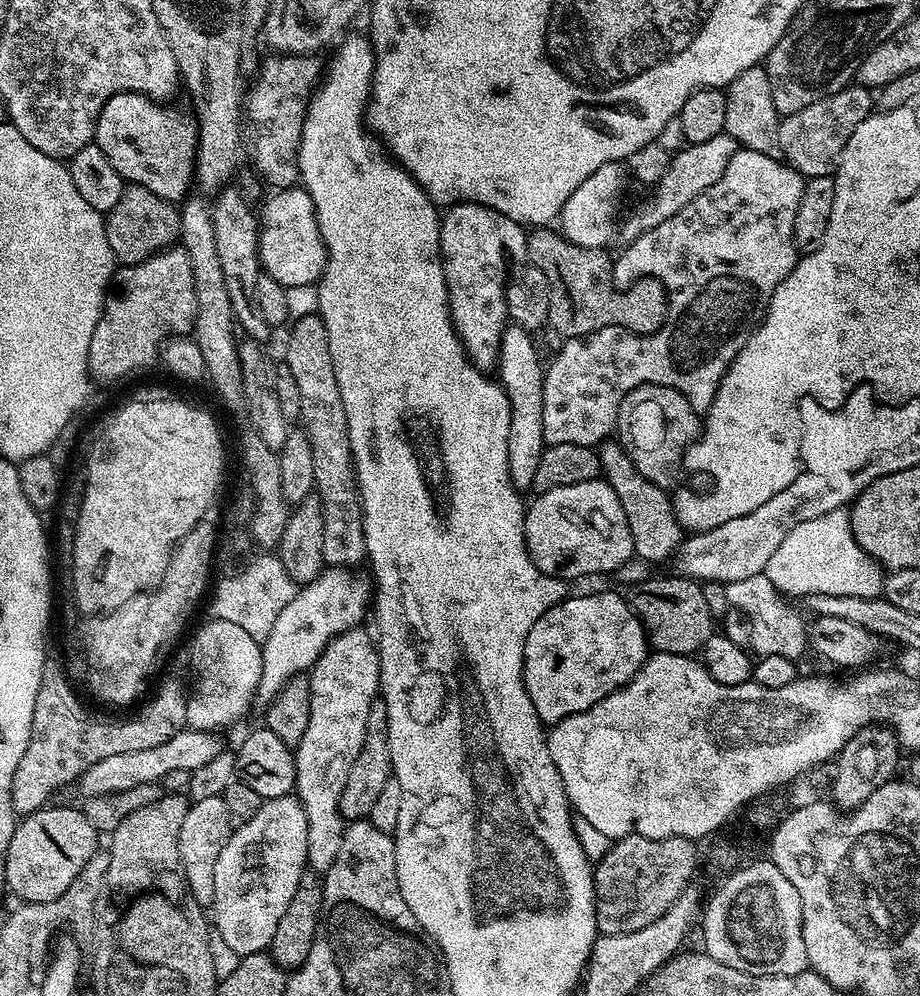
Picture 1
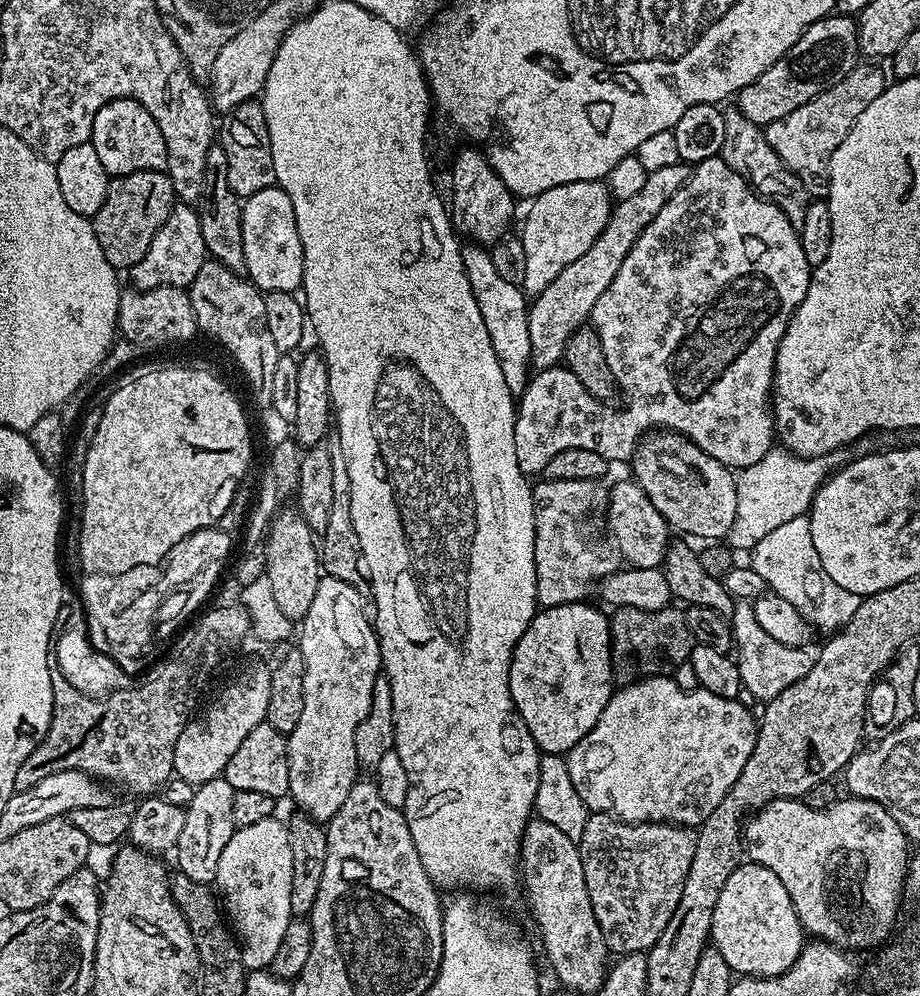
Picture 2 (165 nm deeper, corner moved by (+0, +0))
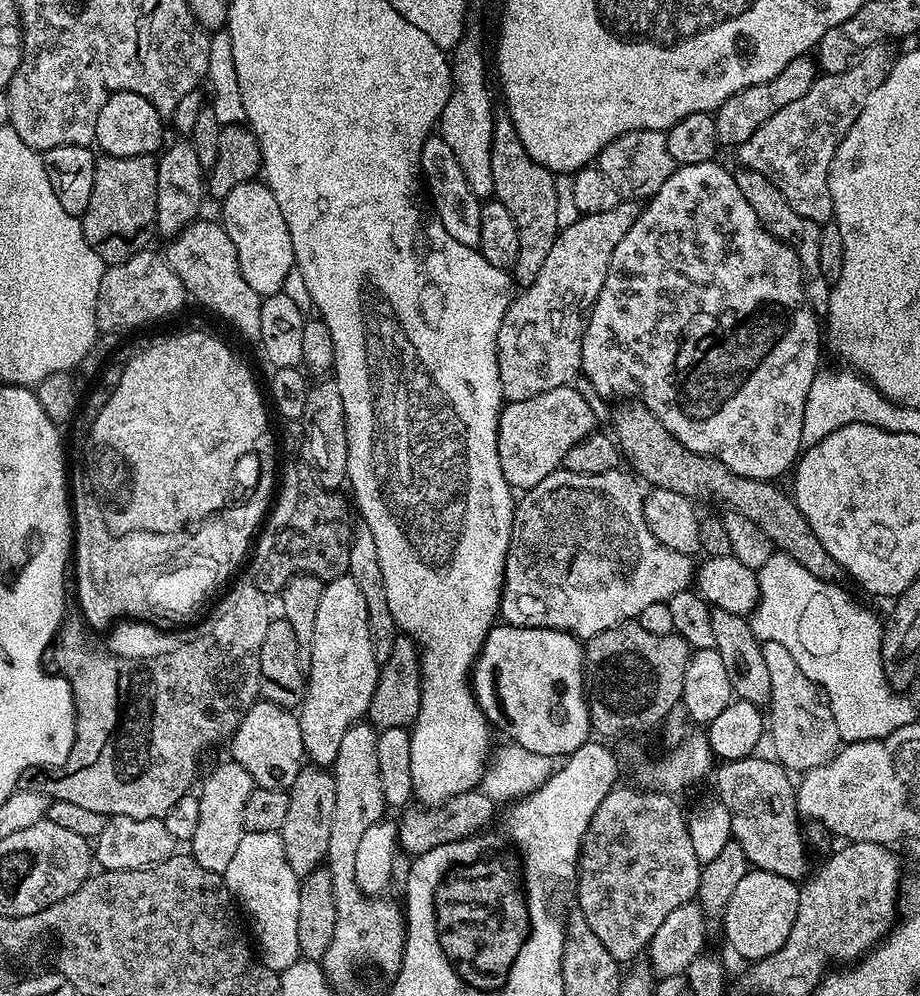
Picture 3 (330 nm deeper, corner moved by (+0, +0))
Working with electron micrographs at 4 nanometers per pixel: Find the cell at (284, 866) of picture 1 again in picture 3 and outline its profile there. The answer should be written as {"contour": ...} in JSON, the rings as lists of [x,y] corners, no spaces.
{"contour":[[[245,832],[238,842],[234,859],[222,875],[226,886],[232,891],[233,901],[239,905],[247,919],[248,916],[252,919],[250,932],[258,948],[258,943],[261,948],[258,959],[277,974],[294,966],[294,962],[301,959],[298,946],[298,894],[301,877],[296,876],[294,870],[290,870],[290,862],[286,862],[286,850],[282,846],[279,832]]]}

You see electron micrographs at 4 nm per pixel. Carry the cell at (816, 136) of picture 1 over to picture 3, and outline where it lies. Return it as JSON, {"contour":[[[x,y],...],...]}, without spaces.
{"contour":[[[888,42],[875,44],[865,48],[846,70],[838,74],[817,75],[810,90],[806,90],[798,102],[782,106],[774,118],[762,122],[762,126],[740,144],[739,163],[770,178],[802,218],[810,218],[821,226],[833,219],[828,175],[834,154],[850,126],[854,126],[858,114],[862,114],[866,98],[886,82],[886,74],[890,74],[897,58],[892,48]]]}

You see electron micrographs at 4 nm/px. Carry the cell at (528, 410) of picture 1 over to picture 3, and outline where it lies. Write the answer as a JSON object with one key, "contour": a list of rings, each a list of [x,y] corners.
{"contour":[[[439,134],[429,136],[422,146],[420,159],[422,179],[426,185],[426,195],[436,210],[436,217],[446,226],[450,238],[462,242],[462,246],[479,249],[482,234],[481,197],[470,190],[470,182],[466,182],[466,174],[462,174],[462,166],[458,166],[458,158],[454,158],[454,150],[446,146]]]}

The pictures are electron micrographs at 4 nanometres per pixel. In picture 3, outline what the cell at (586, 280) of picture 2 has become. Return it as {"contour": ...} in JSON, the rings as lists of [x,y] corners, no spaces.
{"contour":[[[621,199],[614,210],[589,216],[580,214],[575,217],[577,220],[573,224],[565,223],[556,234],[554,246],[550,246],[550,254],[546,254],[542,270],[538,270],[538,278],[534,278],[534,282],[521,291],[524,293],[512,305],[504,308],[498,330],[498,378],[507,403],[534,398],[538,394],[546,394],[546,390],[568,388],[571,380],[581,375],[586,317],[598,298],[598,290],[602,290],[602,282],[606,282],[610,258],[614,258],[618,242],[626,238],[626,230],[630,230],[630,226],[634,226],[634,222],[640,217],[640,209],[641,205],[637,201]]]}

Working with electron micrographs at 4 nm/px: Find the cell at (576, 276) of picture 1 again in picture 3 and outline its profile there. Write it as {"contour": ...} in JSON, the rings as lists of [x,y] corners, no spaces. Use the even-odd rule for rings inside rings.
{"contour":[[[620,402],[612,412],[612,428],[615,439],[620,446],[620,455],[626,461],[627,467],[645,485],[662,490],[674,490],[674,494],[682,494],[693,502],[700,500],[717,500],[725,504],[725,509],[742,514],[770,538],[773,545],[783,555],[794,558],[814,578],[822,578],[829,582],[839,581],[842,570],[830,554],[826,554],[826,546],[818,542],[818,534],[810,530],[810,522],[806,522],[804,515],[798,510],[795,499],[787,491],[783,492],[771,480],[758,478],[742,478],[732,473],[725,464],[718,462],[713,456],[703,456],[690,451],[678,438],[674,438],[658,422],[654,413],[639,402]],[[616,431],[616,432],[615,432]],[[629,464],[629,465],[628,465]],[[648,483],[648,484],[647,484]],[[788,495],[788,496],[787,496]]]}

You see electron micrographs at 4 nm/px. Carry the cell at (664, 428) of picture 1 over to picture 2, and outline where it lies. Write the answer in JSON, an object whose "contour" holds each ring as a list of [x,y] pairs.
{"contour":[[[656,430],[645,435],[639,441],[630,467],[636,483],[642,486],[642,490],[646,490],[646,496],[650,498],[650,502],[654,502],[654,508],[662,514],[662,518],[666,518],[669,529],[676,531],[677,528],[688,536],[697,536],[700,542],[720,542],[727,537],[738,514],[738,494],[733,469],[710,458],[710,454],[703,452],[694,441],[687,440],[679,432],[671,430]]]}

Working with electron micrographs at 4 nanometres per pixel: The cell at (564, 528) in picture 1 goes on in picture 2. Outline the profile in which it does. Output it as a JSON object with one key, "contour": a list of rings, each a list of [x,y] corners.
{"contour":[[[635,479],[620,480],[616,484],[616,489],[612,492],[612,501],[608,504],[608,532],[611,543],[614,545],[621,561],[625,565],[633,568],[660,568],[664,562],[664,555],[668,553],[670,543],[670,529],[666,518],[654,508],[654,502],[646,496],[646,490],[637,484]]]}

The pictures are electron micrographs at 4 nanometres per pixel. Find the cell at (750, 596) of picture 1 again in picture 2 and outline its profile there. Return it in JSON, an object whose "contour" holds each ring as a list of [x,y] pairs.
{"contour":[[[740,602],[732,609],[730,617],[732,639],[734,641],[734,659],[740,671],[740,682],[745,693],[749,692],[759,702],[769,702],[782,694],[791,684],[810,674],[813,657],[803,648],[782,646],[775,638],[770,638],[754,614],[752,604]]]}

